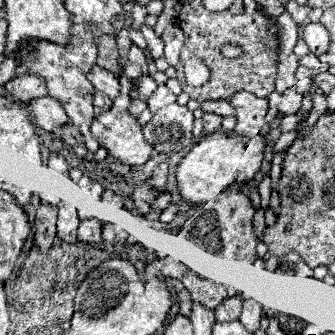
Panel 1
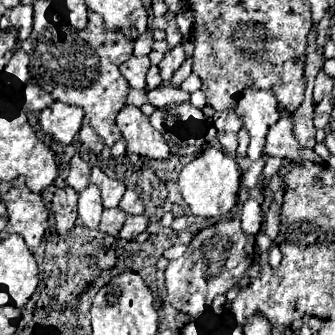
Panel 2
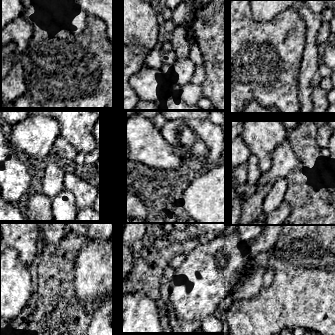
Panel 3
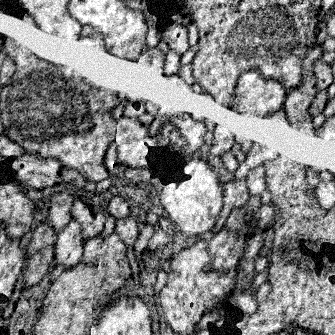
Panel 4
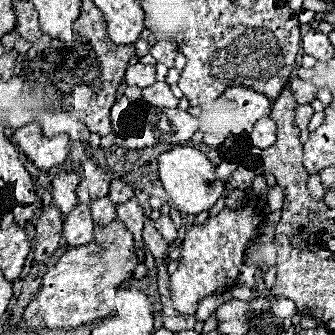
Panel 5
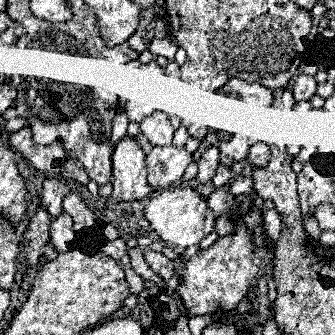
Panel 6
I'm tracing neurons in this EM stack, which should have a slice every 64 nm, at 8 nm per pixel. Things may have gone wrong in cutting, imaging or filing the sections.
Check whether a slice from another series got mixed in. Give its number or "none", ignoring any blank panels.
none

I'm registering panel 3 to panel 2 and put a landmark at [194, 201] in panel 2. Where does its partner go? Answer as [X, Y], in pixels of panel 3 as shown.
[204, 217]

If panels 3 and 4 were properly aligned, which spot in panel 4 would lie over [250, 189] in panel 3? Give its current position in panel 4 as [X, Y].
[236, 173]

